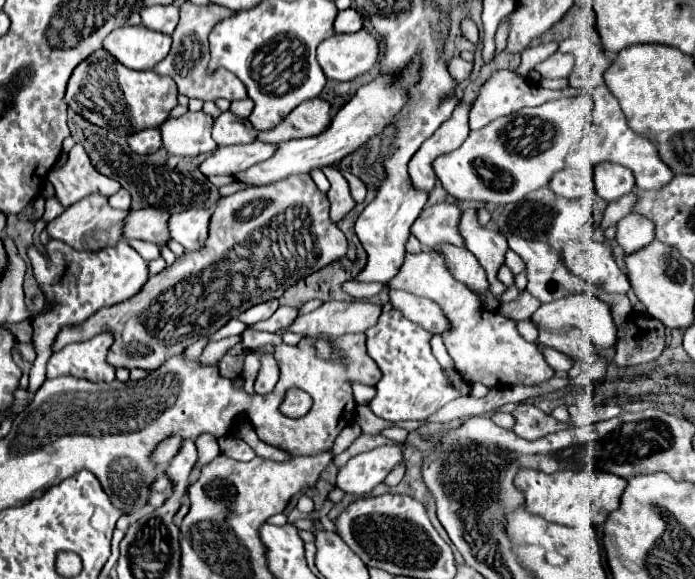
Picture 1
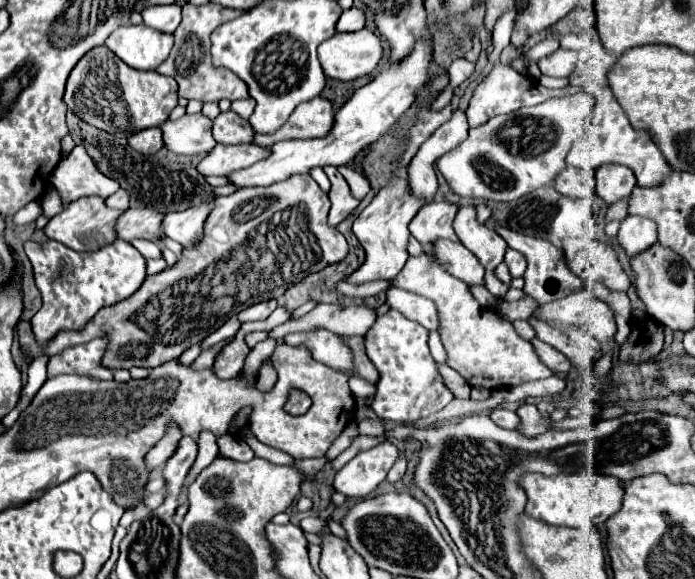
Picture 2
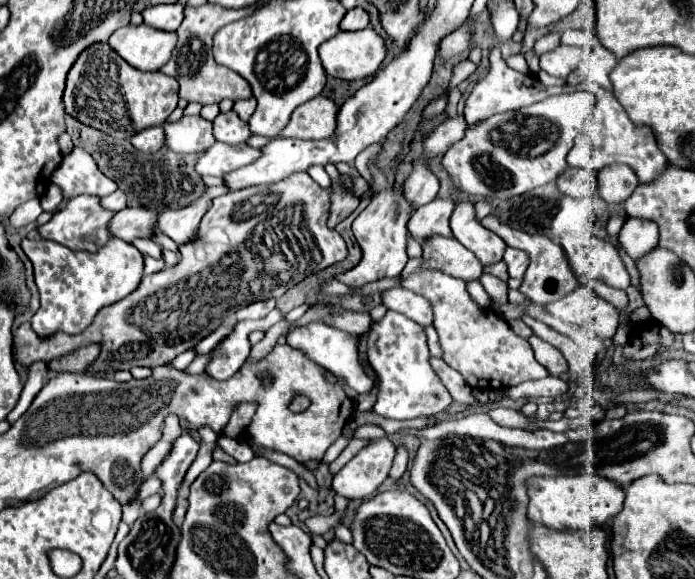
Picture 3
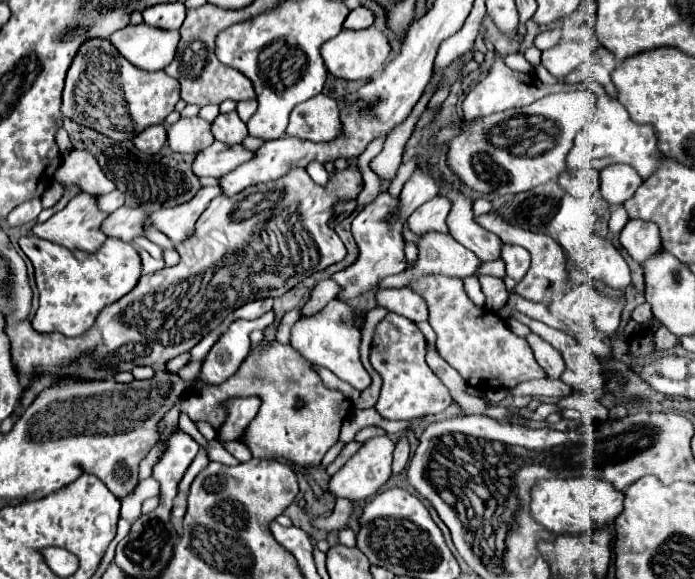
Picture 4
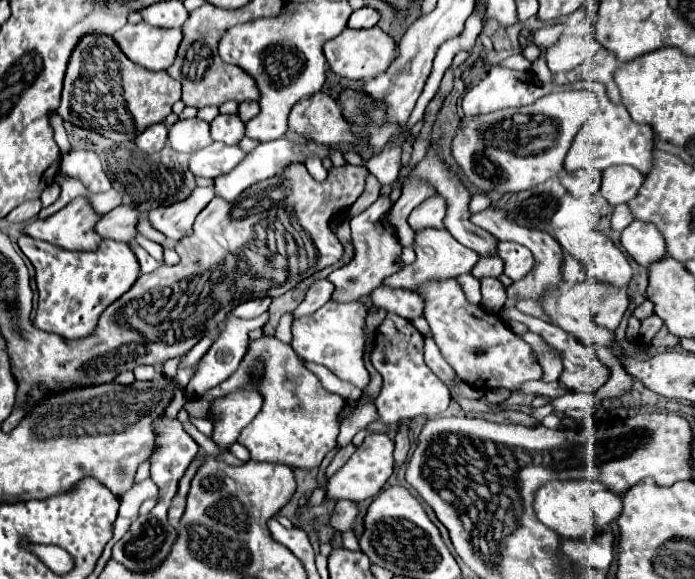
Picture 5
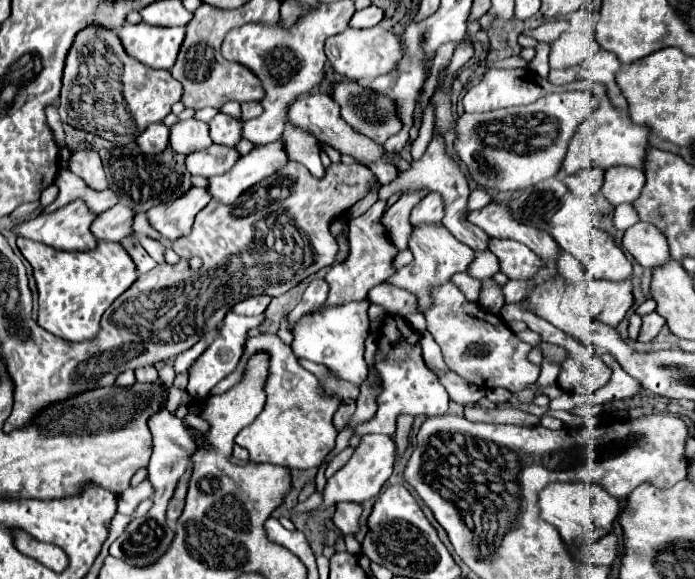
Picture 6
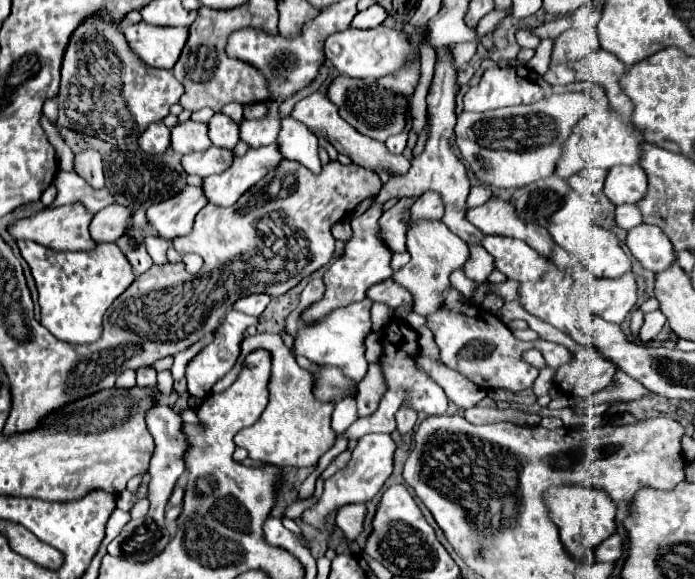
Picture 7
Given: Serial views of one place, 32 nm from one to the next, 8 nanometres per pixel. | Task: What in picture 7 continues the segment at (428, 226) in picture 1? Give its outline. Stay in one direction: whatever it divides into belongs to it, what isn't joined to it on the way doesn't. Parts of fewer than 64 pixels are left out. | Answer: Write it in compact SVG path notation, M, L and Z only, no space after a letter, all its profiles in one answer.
M424 192L416 204L412 206L414 218L442 218L444 216L444 202L440 200L440 194L436 192Z

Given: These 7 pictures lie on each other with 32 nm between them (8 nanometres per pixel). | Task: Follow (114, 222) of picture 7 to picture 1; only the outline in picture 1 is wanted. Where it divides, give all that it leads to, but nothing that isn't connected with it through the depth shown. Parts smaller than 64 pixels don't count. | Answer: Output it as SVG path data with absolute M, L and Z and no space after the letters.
M156 208L130 210L128 216L124 218L122 236L126 240L140 238L154 244L166 244L170 236L168 236L168 226L164 224L164 220L168 220L168 214Z

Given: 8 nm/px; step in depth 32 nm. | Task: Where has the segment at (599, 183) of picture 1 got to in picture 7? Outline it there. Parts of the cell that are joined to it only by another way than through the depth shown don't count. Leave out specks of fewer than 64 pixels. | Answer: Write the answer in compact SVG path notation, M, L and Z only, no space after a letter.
M614 166L608 172L604 194L612 204L636 204L646 196L648 176L640 166Z

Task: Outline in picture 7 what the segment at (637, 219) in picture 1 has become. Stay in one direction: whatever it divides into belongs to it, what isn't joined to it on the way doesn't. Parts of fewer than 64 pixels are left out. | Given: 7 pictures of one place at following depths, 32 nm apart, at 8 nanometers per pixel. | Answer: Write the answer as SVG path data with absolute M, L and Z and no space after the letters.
M640 224L628 232L626 244L630 252L652 272L664 272L676 262L672 242L668 236L650 224Z

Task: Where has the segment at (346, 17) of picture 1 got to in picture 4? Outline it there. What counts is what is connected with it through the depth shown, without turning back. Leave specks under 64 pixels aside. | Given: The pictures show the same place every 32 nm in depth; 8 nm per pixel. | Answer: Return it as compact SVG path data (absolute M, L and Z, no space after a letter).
M360 6L356 10L352 10L348 14L348 20L344 24L344 28L350 28L350 30L362 30L362 28L370 28L374 24L374 12Z

